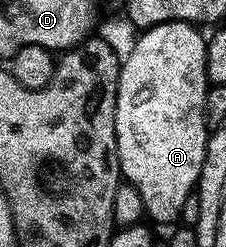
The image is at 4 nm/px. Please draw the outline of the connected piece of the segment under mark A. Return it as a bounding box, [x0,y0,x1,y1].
[114,20,206,225]

